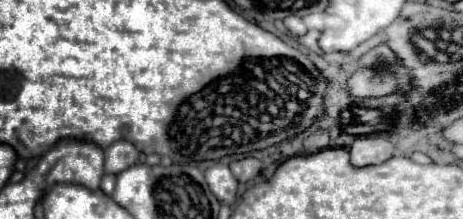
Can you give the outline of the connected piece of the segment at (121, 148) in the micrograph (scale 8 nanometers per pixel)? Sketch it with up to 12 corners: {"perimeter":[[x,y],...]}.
{"perimeter":[[126,142],[104,150],[104,172],[120,174],[138,160],[138,150]]}

